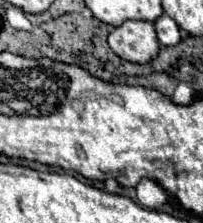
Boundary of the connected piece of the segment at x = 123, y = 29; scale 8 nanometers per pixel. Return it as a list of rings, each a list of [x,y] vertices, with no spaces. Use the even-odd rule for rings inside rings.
[[[127,20],[113,28],[109,34],[109,46],[119,58],[137,64],[147,64],[159,52],[159,40],[153,24],[139,20]]]

